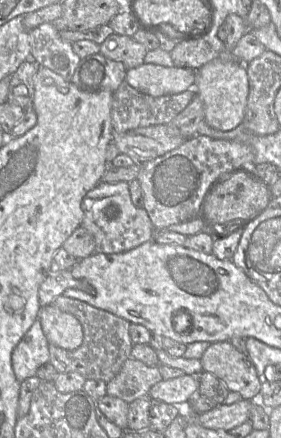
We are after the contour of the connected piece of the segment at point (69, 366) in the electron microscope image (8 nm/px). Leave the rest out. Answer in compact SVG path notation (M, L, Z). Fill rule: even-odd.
M60 295L50 304L61 311L75 316L83 328L83 342L75 350L66 350L49 344L50 363L58 373L77 372L85 379L111 381L121 370L124 362L131 357L133 342L129 334L130 322L103 309Z

